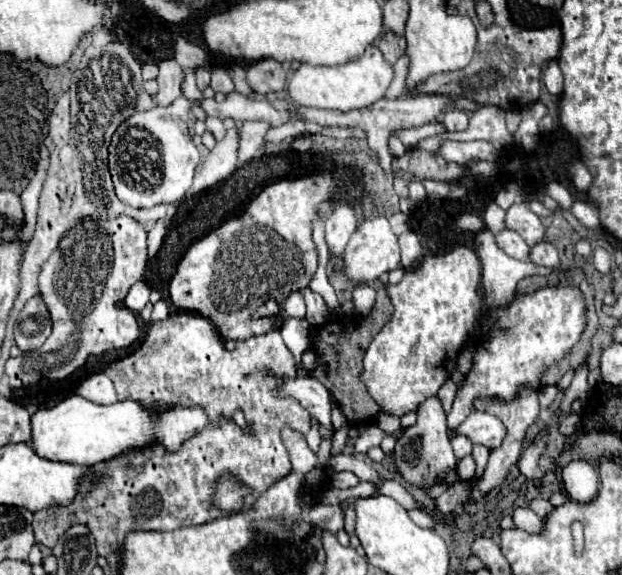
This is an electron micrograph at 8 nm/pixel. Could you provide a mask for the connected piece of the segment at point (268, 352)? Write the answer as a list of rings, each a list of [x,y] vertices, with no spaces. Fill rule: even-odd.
[[[179,312],[149,324],[143,344],[131,356],[105,370],[115,384],[117,398],[137,400],[145,404],[145,408],[205,404],[205,412],[209,412],[217,424],[207,424],[197,436],[185,440],[177,452],[141,448],[141,452],[125,452],[125,456],[115,456],[113,460],[105,460],[105,464],[89,466],[89,474],[83,476],[81,492],[69,506],[49,506],[35,512],[35,540],[53,548],[59,536],[65,534],[65,528],[85,524],[95,536],[99,556],[107,556],[121,548],[125,534],[131,530],[177,530],[233,516],[237,512],[225,512],[215,506],[217,482],[225,474],[231,474],[239,484],[249,488],[245,508],[251,508],[253,500],[257,500],[269,484],[291,472],[289,454],[281,442],[281,428],[287,424],[303,434],[311,428],[309,412],[305,412],[297,400],[279,398],[277,380],[265,380],[265,376],[261,376],[265,368],[277,372],[277,376],[297,374],[293,354],[283,344],[279,330],[243,340],[235,352],[229,352],[205,316]],[[237,408],[245,412],[249,432],[241,432],[237,424],[221,424],[221,416],[229,416],[229,412],[237,412]]]

